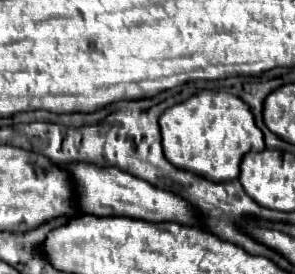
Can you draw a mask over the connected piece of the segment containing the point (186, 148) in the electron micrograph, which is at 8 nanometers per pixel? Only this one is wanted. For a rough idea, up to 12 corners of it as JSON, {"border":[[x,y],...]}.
{"border":[[199,92],[159,118],[165,158],[235,180],[265,150],[249,106]]}

